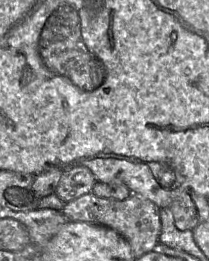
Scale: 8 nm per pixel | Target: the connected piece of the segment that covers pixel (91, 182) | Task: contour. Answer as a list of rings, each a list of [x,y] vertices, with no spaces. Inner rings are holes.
[[[73,166],[63,170],[54,194],[61,201],[68,203],[86,193],[90,193],[96,182],[89,168],[85,166]]]

